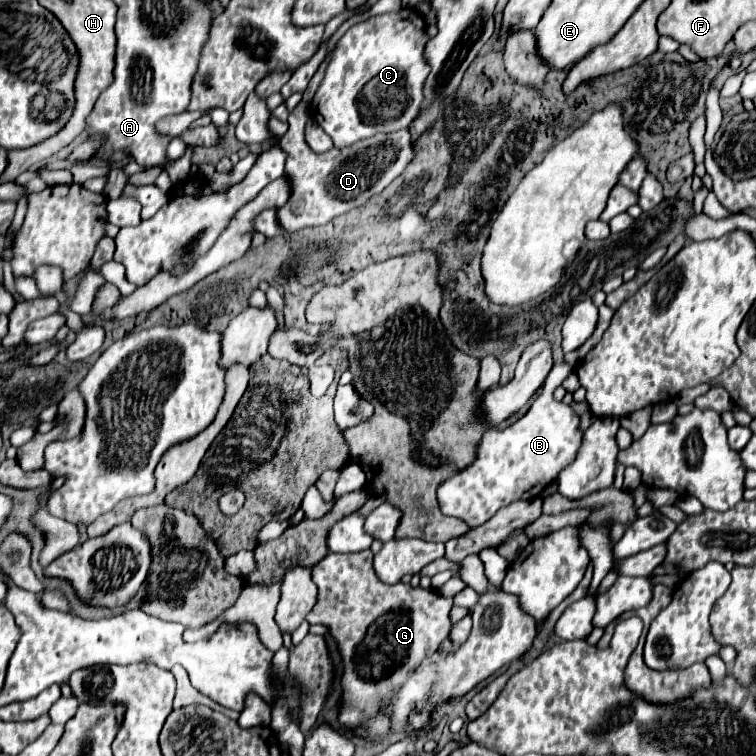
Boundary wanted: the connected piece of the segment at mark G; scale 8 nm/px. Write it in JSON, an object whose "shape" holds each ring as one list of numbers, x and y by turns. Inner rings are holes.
{"shape":[[362,550,360,554,328,554,312,568,312,578,318,586,318,602,306,616,308,624,324,624,330,628,330,634,338,642,342,660,344,660,344,676,342,676,342,700,338,704,338,722,342,726,358,726,366,724,372,736,372,742,384,738,388,732,388,718,378,714,378,708,384,702,390,702,402,682,406,682,412,668,416,668,424,658,434,654,442,640,446,640,452,622,450,610,454,606,452,598,440,596,436,590,412,588,410,584,384,584,376,578,372,568,372,552]]}

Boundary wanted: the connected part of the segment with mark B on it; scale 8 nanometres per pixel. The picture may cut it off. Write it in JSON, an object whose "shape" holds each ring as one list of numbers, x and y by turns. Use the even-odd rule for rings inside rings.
{"shape":[[567,363,555,364,542,394,518,422,506,430,488,430,484,434,474,464,460,470,438,488,439,507,444,515,463,518,470,527,481,525,510,502,538,498,538,494,558,478,558,472,574,462,584,436,580,416,572,406,556,402,552,396,571,370]]}

